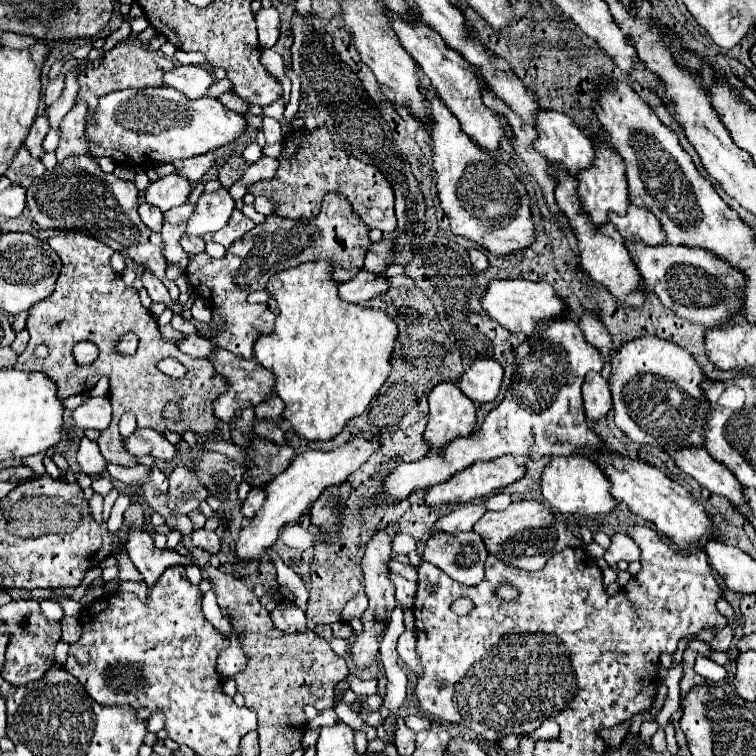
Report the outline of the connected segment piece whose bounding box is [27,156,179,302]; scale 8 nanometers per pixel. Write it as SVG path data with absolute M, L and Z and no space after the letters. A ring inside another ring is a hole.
M71 156L63 164L57 164L55 170L47 170L43 178L35 180L27 194L51 194L51 198L27 198L27 208L31 218L41 228L57 228L69 232L81 232L87 236L105 242L113 250L125 250L133 262L141 262L149 268L163 284L169 288L171 300L179 300L179 288L173 280L165 278L165 256L163 256L163 240L161 232L151 232L137 214L137 198L139 190L133 182L119 180L115 174L105 174L97 160L89 156ZM55 200L55 202L53 202ZM55 204L55 208L53 208Z

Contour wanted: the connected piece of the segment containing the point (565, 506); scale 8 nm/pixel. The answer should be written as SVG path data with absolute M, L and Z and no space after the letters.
M553 456L543 470L541 490L543 490L543 498L563 514L593 516L593 514L609 512L617 504L611 496L609 478L601 472L601 468L595 462L591 462L585 456L569 456L569 458Z

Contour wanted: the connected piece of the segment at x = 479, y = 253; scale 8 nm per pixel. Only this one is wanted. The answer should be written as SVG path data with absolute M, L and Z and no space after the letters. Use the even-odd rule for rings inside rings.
M473 248L473 250L469 250L469 256L471 256L471 262L473 262L473 266L475 266L475 268L479 268L479 270L489 268L489 260L487 260L487 256L485 256L485 252L483 252L483 250Z

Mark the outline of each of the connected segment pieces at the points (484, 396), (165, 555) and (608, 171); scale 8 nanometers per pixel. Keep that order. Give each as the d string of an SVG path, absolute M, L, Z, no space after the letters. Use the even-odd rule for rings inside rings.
M477 360L459 378L463 394L467 394L475 404L485 404L497 398L503 384L503 368L495 360Z
M135 526L131 528L133 534L129 534L129 540L125 544L125 550L135 564L135 568L143 574L147 584L155 584L157 578L175 564L187 566L191 564L191 558L177 554L175 550L157 550L153 546L153 538L149 532L137 530Z
M593 140L593 146L595 146L597 158L595 158L593 168L589 168L587 172L579 172L577 194L579 194L579 202L581 202L583 212L591 218L591 222L593 224L605 224L605 220L609 220L611 212L617 212L621 216L627 212L629 190L627 190L625 166L623 166L621 156L613 150L607 150L599 140Z

